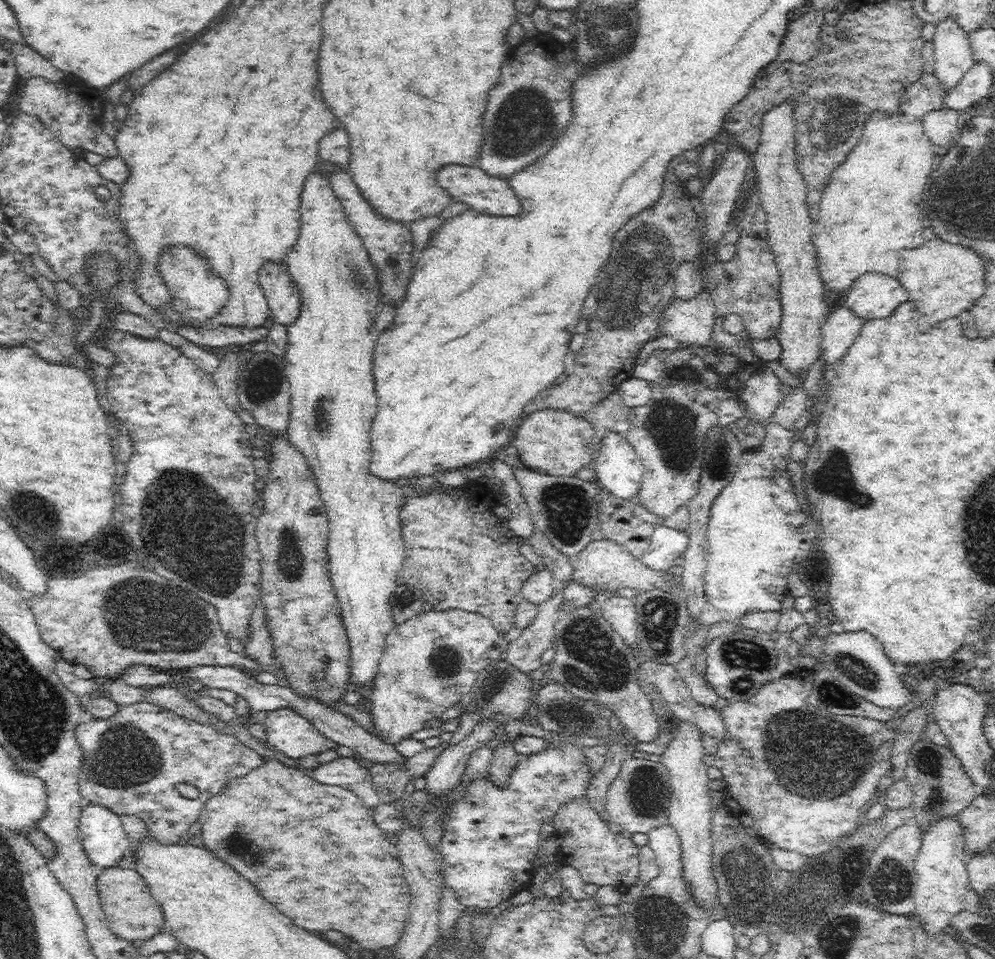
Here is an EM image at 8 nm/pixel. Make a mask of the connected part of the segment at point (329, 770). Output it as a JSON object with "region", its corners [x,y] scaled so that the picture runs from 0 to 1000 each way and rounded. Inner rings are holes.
{"region":[[[340,789],[322,798],[314,809],[320,815],[340,819],[355,826],[369,843],[382,836],[372,802],[358,795],[356,789]]]}

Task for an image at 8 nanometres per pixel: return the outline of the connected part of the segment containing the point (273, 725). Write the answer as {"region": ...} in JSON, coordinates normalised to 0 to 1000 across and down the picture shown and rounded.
{"region":[[[290,736],[277,738],[261,749],[267,757],[269,775],[291,790],[320,787],[327,780],[327,765],[314,751]]]}

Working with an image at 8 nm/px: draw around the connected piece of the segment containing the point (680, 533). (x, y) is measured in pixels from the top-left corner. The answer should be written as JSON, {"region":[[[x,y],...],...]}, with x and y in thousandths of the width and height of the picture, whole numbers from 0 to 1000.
{"region":[[[667,546],[657,547],[654,564],[644,585],[653,592],[669,594],[683,586],[692,568],[692,554]]]}

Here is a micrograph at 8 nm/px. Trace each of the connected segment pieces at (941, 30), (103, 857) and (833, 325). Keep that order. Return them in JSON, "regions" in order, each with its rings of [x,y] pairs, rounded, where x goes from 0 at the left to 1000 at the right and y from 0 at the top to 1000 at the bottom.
{"regions":[[[[951,17],[943,21],[940,28],[936,42],[940,56],[937,75],[955,93],[980,60],[972,32],[967,30],[961,18]]],[[[92,836],[88,840],[82,842],[77,862],[82,871],[84,889],[92,900],[98,901],[103,905],[120,903],[124,891],[133,880],[123,862],[121,850],[105,838]]],[[[851,317],[834,323],[830,334],[825,338],[826,367],[830,379],[842,375],[852,361],[858,357],[864,346],[869,332],[856,323]]]]}

